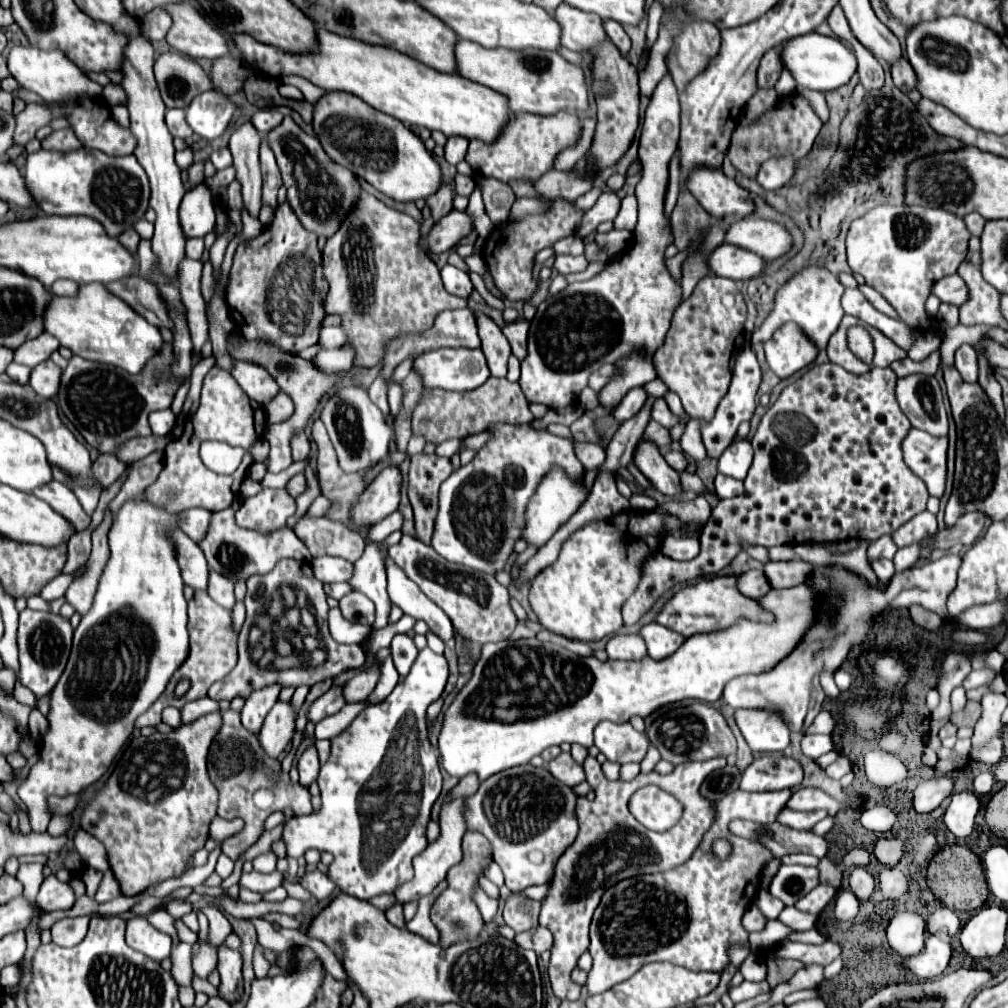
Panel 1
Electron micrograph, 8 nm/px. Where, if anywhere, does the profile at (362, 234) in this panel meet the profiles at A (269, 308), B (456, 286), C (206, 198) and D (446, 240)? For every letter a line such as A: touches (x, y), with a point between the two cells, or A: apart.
A: touches (327, 281)
B: touches (448, 290)
C: apart
D: touches (424, 247)

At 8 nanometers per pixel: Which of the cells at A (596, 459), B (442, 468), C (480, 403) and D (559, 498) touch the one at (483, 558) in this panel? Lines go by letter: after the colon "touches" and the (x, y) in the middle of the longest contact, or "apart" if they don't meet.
A: touches (577, 457)
B: touches (437, 506)
C: touches (508, 424)
D: touches (537, 488)

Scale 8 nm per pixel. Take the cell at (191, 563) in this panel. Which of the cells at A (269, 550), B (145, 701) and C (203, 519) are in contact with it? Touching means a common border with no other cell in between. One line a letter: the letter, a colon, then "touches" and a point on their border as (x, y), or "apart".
A: touches (204, 556)
B: touches (176, 555)
C: touches (189, 536)

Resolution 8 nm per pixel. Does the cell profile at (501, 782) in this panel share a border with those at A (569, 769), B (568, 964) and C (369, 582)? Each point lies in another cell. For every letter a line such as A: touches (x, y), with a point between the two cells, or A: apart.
A: touches (557, 778)
B: touches (569, 844)
C: apart

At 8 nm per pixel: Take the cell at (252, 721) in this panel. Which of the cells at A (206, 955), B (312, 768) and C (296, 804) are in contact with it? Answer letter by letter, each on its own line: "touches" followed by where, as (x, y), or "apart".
A: apart
B: apart
C: touches (244, 725)

